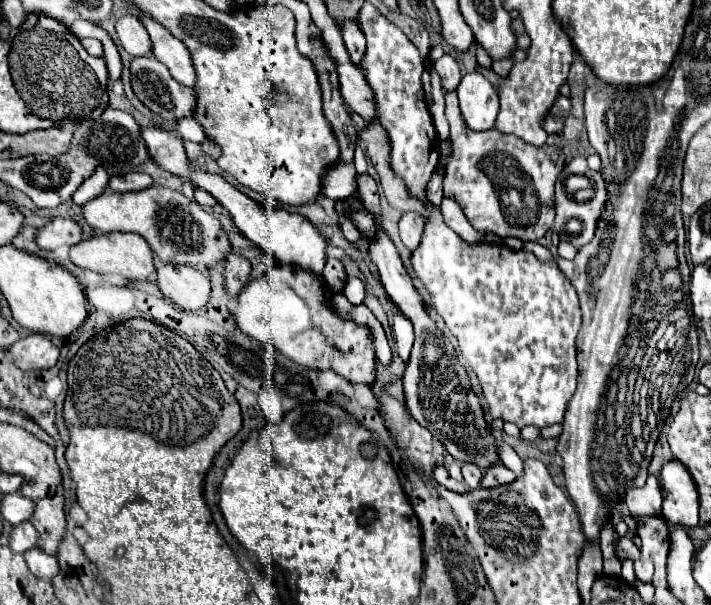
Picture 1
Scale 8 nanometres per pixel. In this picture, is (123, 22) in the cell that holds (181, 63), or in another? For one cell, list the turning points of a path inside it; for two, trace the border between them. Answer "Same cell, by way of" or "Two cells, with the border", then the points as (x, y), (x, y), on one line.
Two cells, with the border (138, 17), (138, 19), (143, 23), (143, 26), (145, 26), (147, 32), (149, 33), (151, 42), (153, 43), (152, 51), (154, 56)

